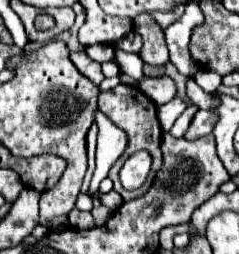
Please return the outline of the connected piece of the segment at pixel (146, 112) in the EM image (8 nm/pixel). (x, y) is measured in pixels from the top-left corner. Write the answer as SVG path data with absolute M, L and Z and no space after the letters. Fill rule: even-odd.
M117 85L115 89L105 91L105 93L99 95L99 109L101 109L101 111L119 127L119 129L123 129L123 131L127 133L127 149L123 151L123 155L115 161L115 165L113 165L111 171L109 171L109 177L111 177L111 181L115 183L115 191L117 191L125 201L129 201L129 199L133 199L133 197L145 195L145 193L149 191L149 187L153 185L153 179L155 179L153 173L161 171L161 167L163 167L163 155L161 155L163 131L161 131L159 119L157 119L157 105L155 105L151 99L147 99L147 95L143 95L143 91L139 91L139 89L135 89L135 87ZM139 149L147 149L147 151L153 155L153 171L151 171L149 181L147 181L141 189L127 191L127 189L123 189L121 183L119 183L119 169L121 169L121 165L123 165L133 153L137 153Z

